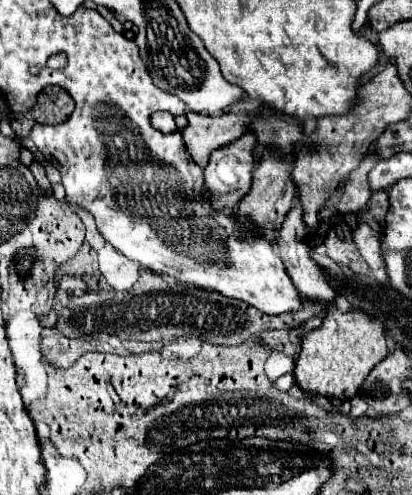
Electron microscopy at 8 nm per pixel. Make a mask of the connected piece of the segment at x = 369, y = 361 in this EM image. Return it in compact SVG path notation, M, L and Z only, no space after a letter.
M333 305L323 315L321 327L311 331L311 335L303 339L303 349L295 365L297 385L311 393L351 399L373 369L373 365L385 359L387 351L385 327L381 327L377 319L369 319L359 307L341 311L337 305Z

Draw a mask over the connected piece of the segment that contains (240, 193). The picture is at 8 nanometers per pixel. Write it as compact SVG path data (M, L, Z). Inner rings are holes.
M247 133L241 139L229 143L227 147L213 151L213 155L209 159L209 165L205 167L205 181L207 181L209 199L217 209L223 209L223 207L231 209L249 193L251 181L253 181L253 169L255 169L253 151L257 151L257 149L259 149L257 135Z

